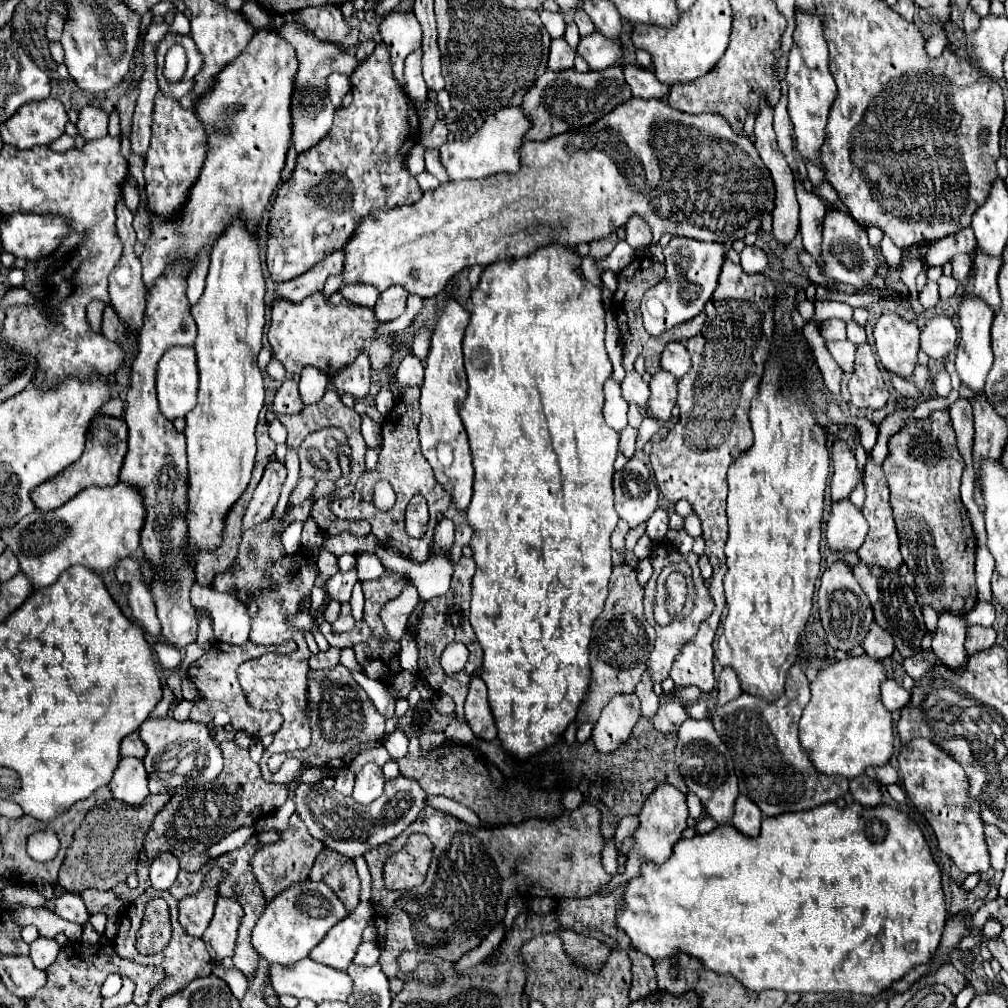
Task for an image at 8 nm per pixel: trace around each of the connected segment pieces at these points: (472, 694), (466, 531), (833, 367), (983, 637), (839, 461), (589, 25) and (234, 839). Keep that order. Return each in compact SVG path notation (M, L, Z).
M478 675L472 677L470 691L464 703L464 715L472 733L478 739L484 739L484 741L496 739L496 725L486 697L486 683Z
M460 525L460 527L456 527L456 541L454 541L454 547L452 547L452 561L454 561L454 563L460 559L462 549L470 543L470 537L472 537L470 525Z
M813 322L807 323L802 328L802 332L810 347L812 347L815 362L822 374L825 386L829 391L830 387L832 387L832 391L830 391L831 393L839 394L840 382L842 375L844 374L843 369L838 365L838 363L836 363L836 361L834 361L832 355L830 355L826 342Z
M968 625L966 629L966 653L974 655L978 651L990 649L996 641L996 631L992 627L982 627L982 625Z
M836 439L832 445L832 471L832 501L846 499L856 487L860 475L856 467L856 457L844 439Z
M578 9L578 11L576 11L574 21L576 21L578 29L580 29L580 37L586 37L586 35L590 35L590 33L594 33L594 31L596 31L596 29L594 29L594 23L590 21L590 17L588 17L582 9Z
M246 825L246 827L240 827L239 829L228 833L222 841L218 841L216 845L212 845L212 847L208 849L210 857L216 859L216 857L220 857L222 853L228 853L228 851L232 851L232 849L242 847L242 845L254 835L254 831L256 831L254 825Z

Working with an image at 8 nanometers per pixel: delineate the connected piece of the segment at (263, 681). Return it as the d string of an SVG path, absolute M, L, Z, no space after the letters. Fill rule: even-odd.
M288 629L284 633L290 633L290 639L296 641L298 649L290 655L278 655L278 653L266 653L254 661L242 663L238 667L238 683L242 687L242 691L246 691L246 699L254 709L260 711L278 711L284 717L284 723L280 727L280 731L274 735L274 743L264 751L264 757L260 761L260 769L262 769L262 779L270 781L270 783L280 783L280 785L290 785L298 771L302 769L302 761L298 761L296 757L288 757L280 771L270 773L268 771L268 759L274 753L282 753L282 751L300 751L306 749L310 745L310 725L308 725L308 645L304 641L304 633L298 629Z

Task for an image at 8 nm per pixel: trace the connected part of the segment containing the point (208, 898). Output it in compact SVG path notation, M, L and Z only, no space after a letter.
M212 869L208 875L208 883L200 893L186 897L180 901L180 925L192 937L202 937L206 931L216 903L216 881L224 877L224 871Z

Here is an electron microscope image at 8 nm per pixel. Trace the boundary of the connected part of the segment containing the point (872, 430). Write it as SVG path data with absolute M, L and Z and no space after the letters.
M854 419L854 423L858 425L858 429L860 429L860 445L864 447L864 451L866 453L870 453L872 451L872 447L876 445L876 437L878 437L878 427L874 425L874 423L870 423L870 421L866 421L866 419Z

